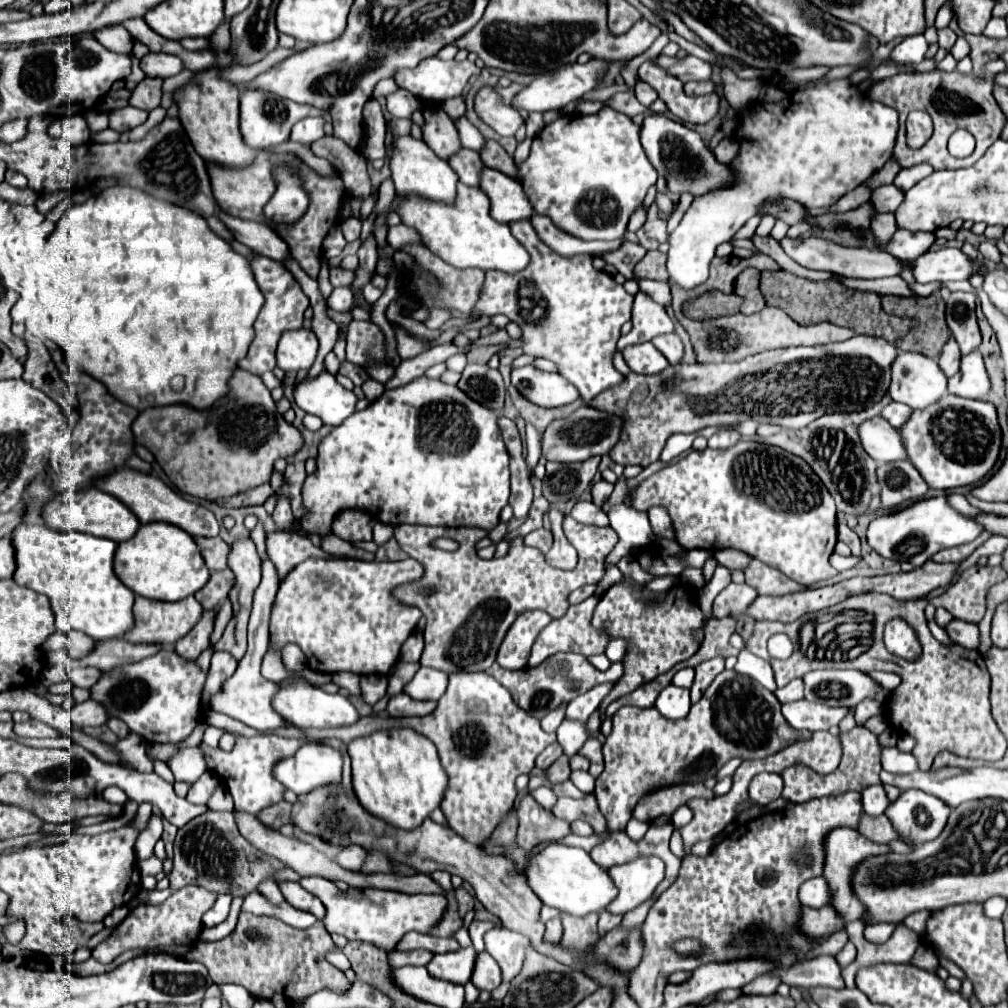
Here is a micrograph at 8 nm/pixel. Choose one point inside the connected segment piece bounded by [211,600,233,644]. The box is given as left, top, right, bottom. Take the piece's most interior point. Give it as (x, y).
(224, 614)

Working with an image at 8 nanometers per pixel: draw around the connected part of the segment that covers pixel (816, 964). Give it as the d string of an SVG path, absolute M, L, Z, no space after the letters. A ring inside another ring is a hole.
M819 956L807 962L801 962L789 970L779 970L781 980L789 986L831 986L831 988L843 988L841 968L833 956Z

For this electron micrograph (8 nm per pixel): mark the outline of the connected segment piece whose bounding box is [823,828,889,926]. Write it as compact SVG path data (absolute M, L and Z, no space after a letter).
M841 828L841 830L833 830L829 834L829 838L825 838L825 866L823 866L823 878L829 882L829 886L833 886L833 902L829 902L839 914L841 918L845 918L845 926L853 920L857 920L859 916L863 916L865 908L861 906L861 902L853 896L851 890L851 874L855 870L855 866L865 858L865 856L877 856L877 854L885 854L889 852L889 848L885 844L873 844L869 840L865 840L859 832L851 830L851 828Z

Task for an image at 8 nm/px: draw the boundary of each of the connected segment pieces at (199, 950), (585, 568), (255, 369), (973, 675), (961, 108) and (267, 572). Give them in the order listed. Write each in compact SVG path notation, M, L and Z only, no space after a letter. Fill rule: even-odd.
M241 912L237 928L225 940L197 940L189 946L163 948L163 952L171 952L185 960L201 962L209 970L209 976L215 984L239 984L251 996L265 1000L271 1000L275 988L283 988L281 992L287 1002L303 1004L311 994L319 990L331 990L337 994L345 994L349 990L345 974L325 960L325 954L335 948L337 946L333 944L321 920L305 930L299 930L283 924L277 918Z
M571 518L571 532L567 532L567 540L575 546L579 564L573 570L559 570L549 566L537 548L525 546L521 538L511 542L505 558L479 558L475 544L484 538L484 530L480 528L403 524L394 526L394 538L409 557L425 566L425 574L419 582L405 584L395 590L395 596L401 602L417 606L427 618L421 666L431 666L447 674L487 670L495 662L495 654L505 632L525 610L543 610L551 618L561 618L569 608L567 596L573 590L601 580L605 574L603 562L617 544L617 532L613 532L611 526L585 526ZM441 536L457 540L459 550L445 552L431 548L431 540ZM425 590L433 590L433 594L425 596Z
M253 254L253 256L249 256L249 264L251 264L257 286L261 288L261 292L265 296L265 304L255 320L255 340L249 348L249 354L239 362L239 368L261 376L275 368L275 348L277 348L281 334L285 330L303 326L303 312L309 306L309 298L303 294L299 282L291 276L289 270L285 270L285 266L281 262L273 262L265 256Z
M861 594L849 598L849 608L855 612L865 612L873 616L871 626L871 646L857 658L847 658L847 660L811 660L801 652L799 646L799 628L805 624L805 616L795 620L793 624L783 624L783 622L757 622L753 636L749 638L749 650L757 654L759 658L769 658L767 652L767 640L769 636L783 632L791 638L795 644L795 652L789 660L771 660L773 672L777 686L783 688L795 678L803 678L805 672L815 670L815 668L855 668L861 672L869 670L883 670L883 672L895 672L901 676L901 684L895 688L897 700L889 700L889 708L885 710L885 720L889 722L891 728L897 732L905 732L911 738L915 738L915 748L911 754L917 758L917 764L921 770L929 770L933 764L933 758L941 752L953 752L961 758L975 758L975 760L985 760L985 762L997 762L1003 758L1007 750L1007 742L1003 734L999 732L993 716L991 716L991 704L989 704L989 672L985 668L983 656L979 650L965 650L963 646L943 646L939 640L935 640L925 620L925 604L927 600L901 601L885 594ZM901 618L909 622L915 628L915 634L923 646L923 652L917 660L903 660L897 658L895 654L889 654L883 644L883 628L885 622Z
M935 68L935 70L929 70L929 72L897 74L897 76L885 78L881 82L877 82L869 90L867 96L871 100L881 102L881 104L893 106L899 112L899 136L897 136L897 144L895 144L893 154L899 158L899 164L903 168L927 162L935 170L959 170L959 168L973 166L985 154L985 150L999 138L999 134L1001 134L1001 130L1007 122L1005 114L999 110L995 98L991 96L991 90L993 90L991 78L981 78L981 76L975 76L975 74L963 76L957 70L955 72L943 72L943 70ZM911 110L927 112L933 118L933 126L935 126L931 140L927 140L919 150L911 150L905 142L905 118ZM957 128L969 130L977 140L975 152L965 160L955 160L947 152L947 140Z
M271 560L263 562L263 580L255 592L253 600L253 610L251 610L251 620L249 620L249 648L247 654L239 660L239 666L231 678L225 680L225 686L213 698L209 700L209 708L221 714L227 714L251 728L257 730L273 730L273 728L283 728L283 718L271 708L271 696L277 692L277 684L265 680L259 672L259 662L263 660L263 654L269 644L269 610L273 606L273 598L277 594L277 570Z

